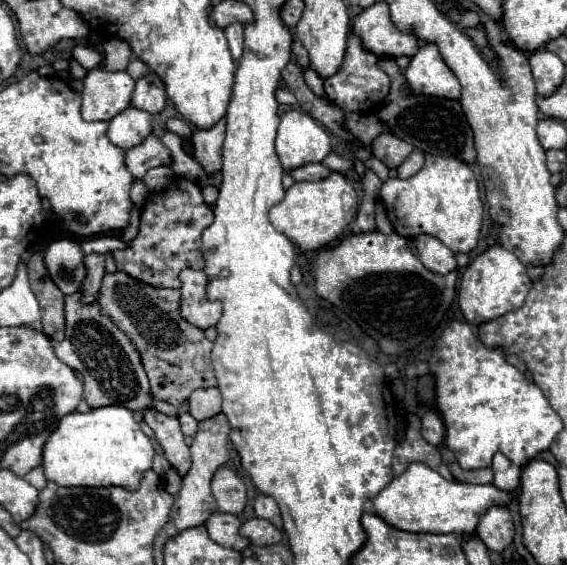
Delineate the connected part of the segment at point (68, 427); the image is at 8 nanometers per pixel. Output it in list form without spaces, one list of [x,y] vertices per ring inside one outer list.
[[[108,405],[90,409],[88,413],[70,413],[60,419],[58,429],[48,437],[44,445],[44,475],[62,487],[124,487],[136,491],[142,475],[152,467],[154,445],[152,439],[140,429],[132,411],[122,405]]]

